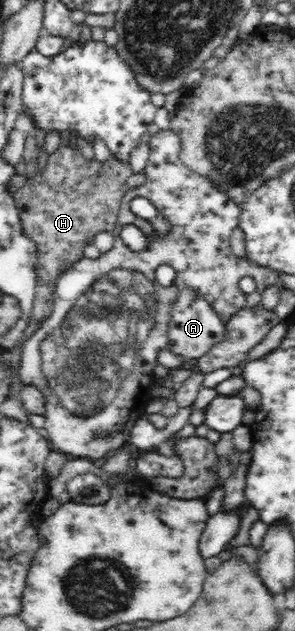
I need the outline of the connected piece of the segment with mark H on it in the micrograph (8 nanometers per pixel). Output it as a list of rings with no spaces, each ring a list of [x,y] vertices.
[[[80,151],[78,166],[80,166],[80,172],[72,174],[72,176],[38,176],[36,190],[34,190],[34,204],[36,204],[36,208],[28,208],[26,204],[22,204],[20,208],[17,208],[23,233],[37,245],[37,283],[30,323],[42,323],[52,314],[55,282],[65,270],[68,270],[75,262],[85,257],[83,248],[93,243],[93,238],[98,232],[114,230],[115,223],[118,222],[121,199],[129,191],[126,180],[135,173],[128,162],[123,164],[113,154],[112,158],[106,160],[106,162],[99,162],[94,158],[92,160],[84,159]]]

